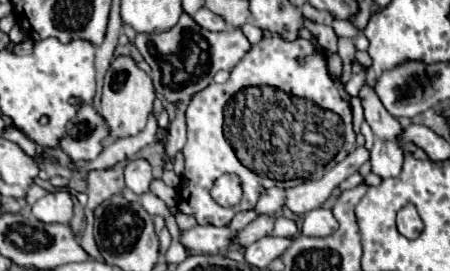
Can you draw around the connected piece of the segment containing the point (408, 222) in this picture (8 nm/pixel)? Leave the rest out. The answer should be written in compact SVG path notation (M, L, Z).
M405 205L397 213L397 229L399 229L399 233L403 233L409 239L415 239L423 231L423 221L413 205Z

